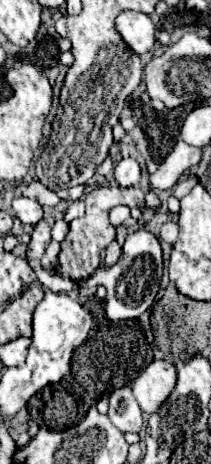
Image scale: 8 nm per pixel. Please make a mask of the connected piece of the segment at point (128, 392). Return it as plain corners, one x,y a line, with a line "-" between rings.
128,385
114,389
110,393
110,409
108,409
110,421
120,429
120,431
134,431
138,433
142,429
142,409
136,403
132,389

